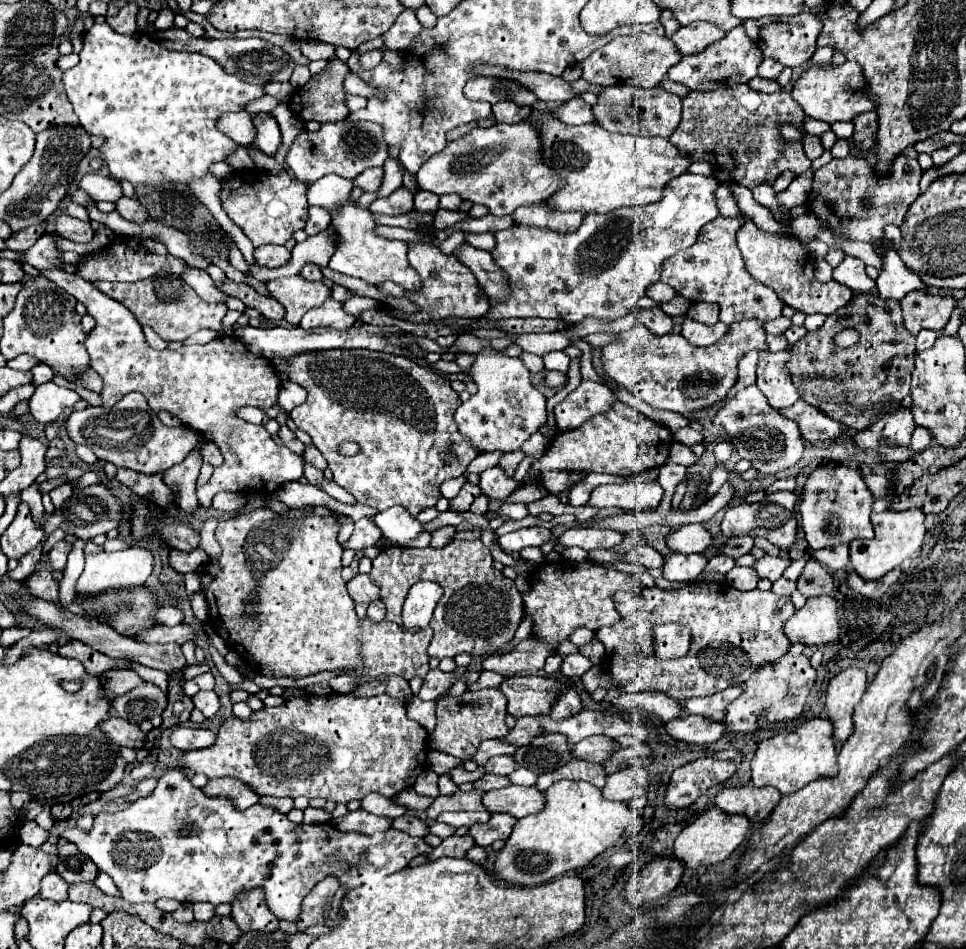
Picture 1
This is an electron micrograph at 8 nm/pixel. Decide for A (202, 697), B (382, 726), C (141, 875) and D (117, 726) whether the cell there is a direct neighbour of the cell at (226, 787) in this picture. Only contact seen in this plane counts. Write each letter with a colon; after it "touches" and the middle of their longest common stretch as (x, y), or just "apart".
A: apart
B: touches (238, 780)
C: touches (229, 801)
D: apart

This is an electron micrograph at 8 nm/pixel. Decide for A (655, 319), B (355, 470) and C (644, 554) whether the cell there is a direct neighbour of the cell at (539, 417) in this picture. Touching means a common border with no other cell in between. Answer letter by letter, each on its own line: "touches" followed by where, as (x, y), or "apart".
A: apart
B: touches (460, 432)
C: apart

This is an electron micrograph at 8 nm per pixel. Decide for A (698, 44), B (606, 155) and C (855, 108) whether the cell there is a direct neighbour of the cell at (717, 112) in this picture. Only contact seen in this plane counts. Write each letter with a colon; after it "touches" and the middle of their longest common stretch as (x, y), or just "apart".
A: apart
B: touches (678, 150)
C: touches (796, 102)

